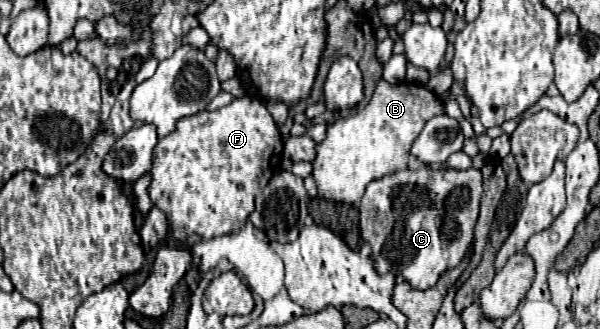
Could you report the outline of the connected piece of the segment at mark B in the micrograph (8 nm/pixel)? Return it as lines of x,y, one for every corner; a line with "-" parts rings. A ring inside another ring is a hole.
380,80
372,100
346,118
332,122
328,126
326,140
316,146
318,156
314,160
312,176
318,184
318,192
332,202
358,205
364,196
364,188
372,180
408,168
412,142
418,138
424,124
442,112
442,100
426,86
408,82
390,84

